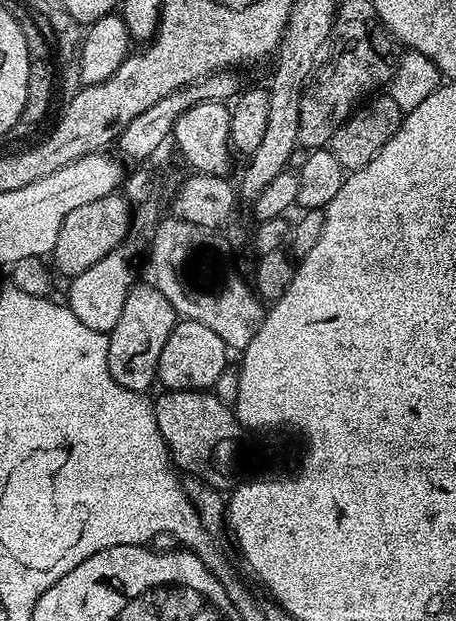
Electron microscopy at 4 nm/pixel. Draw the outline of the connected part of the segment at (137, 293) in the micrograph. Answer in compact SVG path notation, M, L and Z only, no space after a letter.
M134 284L127 295L127 303L123 303L119 323L115 323L108 333L107 367L111 371L111 379L115 379L119 387L127 387L127 391L148 394L149 388L158 384L159 355L163 355L163 343L167 343L167 335L171 335L178 320L172 303L157 290L156 285Z

